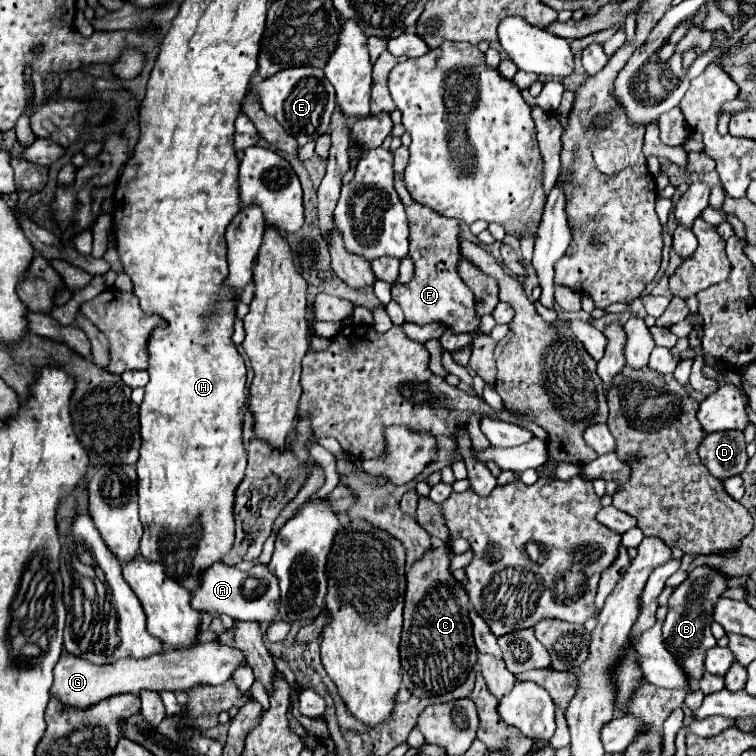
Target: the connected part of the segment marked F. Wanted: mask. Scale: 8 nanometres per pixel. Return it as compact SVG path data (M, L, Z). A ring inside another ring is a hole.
M395 174L395 190L405 204L405 212L409 218L409 256L415 262L415 276L407 284L393 284L393 298L399 302L401 310L405 312L407 322L427 324L427 322L443 322L453 332L473 332L477 330L479 318L475 314L475 296L463 284L457 274L457 262L461 260L459 252L459 222L439 212L425 208L423 204L415 202L405 184L403 174Z

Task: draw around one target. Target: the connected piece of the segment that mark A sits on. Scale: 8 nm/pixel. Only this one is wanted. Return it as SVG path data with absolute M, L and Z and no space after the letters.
M223 562L213 564L201 576L201 586L193 592L191 606L195 610L205 610L213 616L227 614L235 620L253 620L253 622L273 622L279 606L279 582L277 576L265 566L257 564L249 572L239 572L233 566Z

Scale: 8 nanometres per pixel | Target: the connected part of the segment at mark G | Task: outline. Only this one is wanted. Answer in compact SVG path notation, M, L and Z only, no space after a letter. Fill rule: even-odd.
M207 642L207 644L197 644L195 648L187 648L187 652L177 652L177 650L165 650L159 654L153 654L149 658L123 658L117 660L113 664L105 664L105 666L97 666L91 664L79 656L65 656L57 662L55 666L55 682L51 686L51 698L59 700L61 704L69 706L69 708L77 708L77 710L85 710L91 708L93 704L111 698L115 694L123 694L123 692L141 692L141 690L185 690L189 692L195 686L215 686L215 684L223 684L227 682L233 672L245 664L245 652L241 652L239 648L227 644L227 642Z

